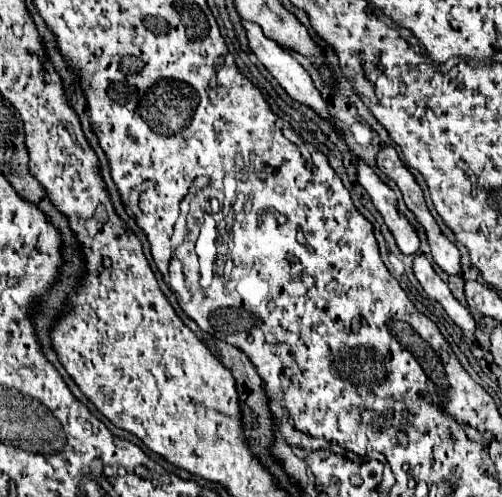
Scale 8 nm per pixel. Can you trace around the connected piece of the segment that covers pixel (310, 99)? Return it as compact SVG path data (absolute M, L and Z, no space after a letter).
M243 22L243 26L247 30L247 40L251 50L263 62L263 66L277 78L277 82L285 88L285 92L293 100L311 106L319 116L329 120L331 116L327 114L327 104L321 100L321 94L315 90L309 72L285 48L269 40L259 26L255 26L253 22Z

